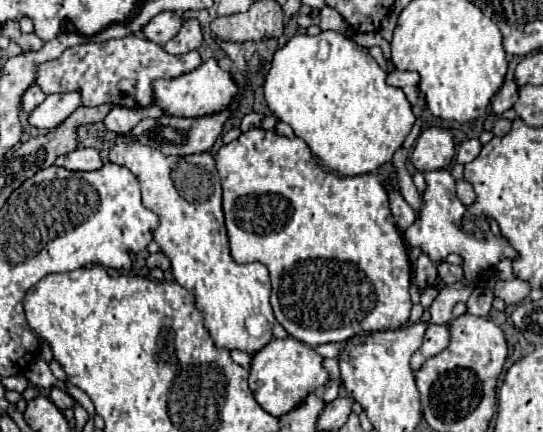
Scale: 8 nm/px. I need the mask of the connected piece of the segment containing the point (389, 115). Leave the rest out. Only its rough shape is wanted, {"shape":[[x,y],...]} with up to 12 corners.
{"shape":[[340,32],[296,34],[270,110],[332,172],[392,160],[406,94]]}

